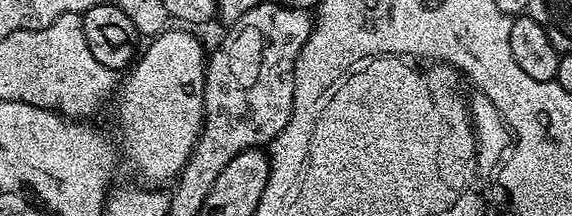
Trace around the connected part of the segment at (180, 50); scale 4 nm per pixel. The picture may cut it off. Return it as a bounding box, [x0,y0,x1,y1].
[120,28,208,182]

